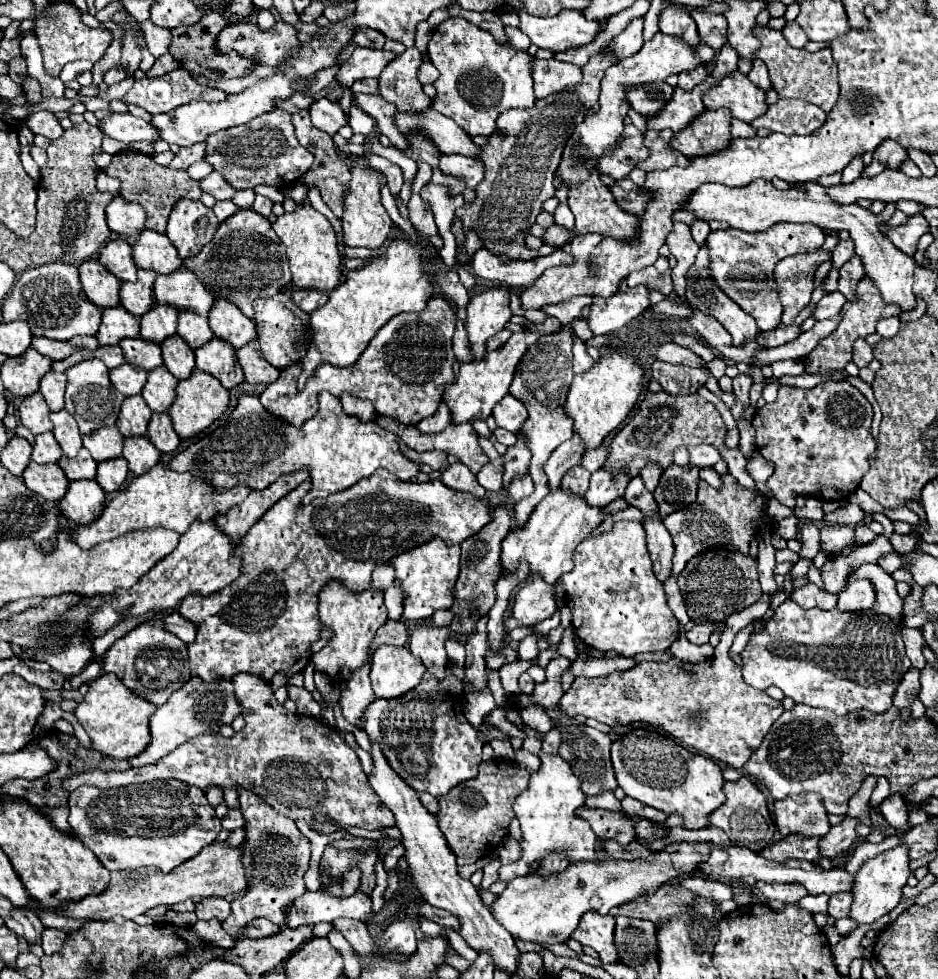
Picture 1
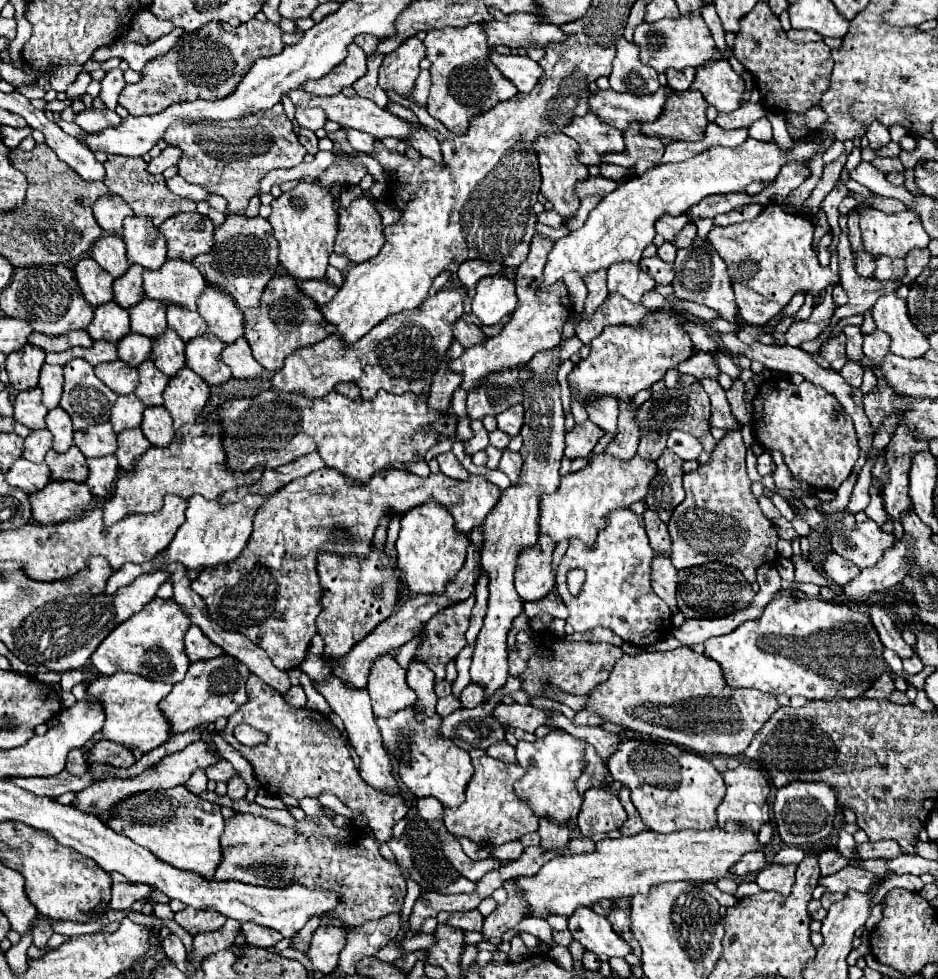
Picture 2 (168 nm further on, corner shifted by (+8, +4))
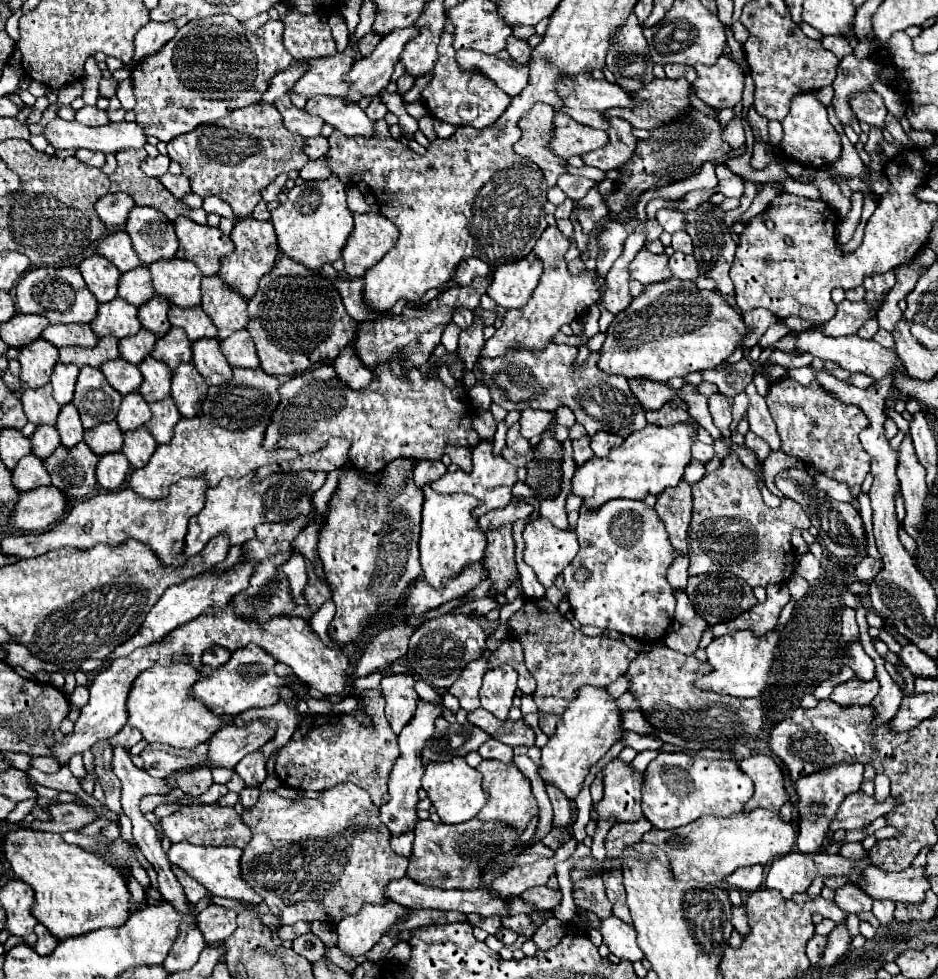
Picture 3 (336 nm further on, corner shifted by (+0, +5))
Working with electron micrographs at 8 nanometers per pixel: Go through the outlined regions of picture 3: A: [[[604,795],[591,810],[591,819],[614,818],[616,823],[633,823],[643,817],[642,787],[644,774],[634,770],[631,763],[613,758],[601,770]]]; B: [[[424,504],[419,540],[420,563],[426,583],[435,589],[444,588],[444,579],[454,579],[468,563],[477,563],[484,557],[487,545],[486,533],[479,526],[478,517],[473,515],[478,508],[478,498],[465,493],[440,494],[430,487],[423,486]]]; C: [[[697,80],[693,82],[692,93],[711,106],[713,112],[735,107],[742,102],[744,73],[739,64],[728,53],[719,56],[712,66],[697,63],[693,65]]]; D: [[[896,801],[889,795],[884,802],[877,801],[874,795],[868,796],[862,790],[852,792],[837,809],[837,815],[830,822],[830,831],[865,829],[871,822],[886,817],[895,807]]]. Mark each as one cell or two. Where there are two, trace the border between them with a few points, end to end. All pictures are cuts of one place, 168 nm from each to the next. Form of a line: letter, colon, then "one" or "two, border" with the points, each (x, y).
A: one
B: one
C: one
D: one

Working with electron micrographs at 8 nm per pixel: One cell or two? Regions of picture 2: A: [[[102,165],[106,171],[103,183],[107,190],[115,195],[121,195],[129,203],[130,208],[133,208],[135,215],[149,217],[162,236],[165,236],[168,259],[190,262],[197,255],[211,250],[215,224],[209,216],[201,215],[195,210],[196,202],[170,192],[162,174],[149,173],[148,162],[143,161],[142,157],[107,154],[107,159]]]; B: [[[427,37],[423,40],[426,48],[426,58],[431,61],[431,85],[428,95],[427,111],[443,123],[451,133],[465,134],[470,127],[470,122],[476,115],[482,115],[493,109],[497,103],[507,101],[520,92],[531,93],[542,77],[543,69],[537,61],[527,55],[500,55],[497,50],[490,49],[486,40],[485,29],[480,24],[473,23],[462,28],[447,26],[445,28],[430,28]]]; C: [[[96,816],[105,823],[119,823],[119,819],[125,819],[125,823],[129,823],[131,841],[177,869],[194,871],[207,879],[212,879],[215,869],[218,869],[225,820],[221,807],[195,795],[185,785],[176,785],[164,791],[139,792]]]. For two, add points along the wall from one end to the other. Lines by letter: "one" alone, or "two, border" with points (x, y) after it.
A: two, border (195, 211), (176, 212), (169, 216), (158, 228)
B: two, border (491, 49), (489, 51), (489, 59), (520, 91)
C: one

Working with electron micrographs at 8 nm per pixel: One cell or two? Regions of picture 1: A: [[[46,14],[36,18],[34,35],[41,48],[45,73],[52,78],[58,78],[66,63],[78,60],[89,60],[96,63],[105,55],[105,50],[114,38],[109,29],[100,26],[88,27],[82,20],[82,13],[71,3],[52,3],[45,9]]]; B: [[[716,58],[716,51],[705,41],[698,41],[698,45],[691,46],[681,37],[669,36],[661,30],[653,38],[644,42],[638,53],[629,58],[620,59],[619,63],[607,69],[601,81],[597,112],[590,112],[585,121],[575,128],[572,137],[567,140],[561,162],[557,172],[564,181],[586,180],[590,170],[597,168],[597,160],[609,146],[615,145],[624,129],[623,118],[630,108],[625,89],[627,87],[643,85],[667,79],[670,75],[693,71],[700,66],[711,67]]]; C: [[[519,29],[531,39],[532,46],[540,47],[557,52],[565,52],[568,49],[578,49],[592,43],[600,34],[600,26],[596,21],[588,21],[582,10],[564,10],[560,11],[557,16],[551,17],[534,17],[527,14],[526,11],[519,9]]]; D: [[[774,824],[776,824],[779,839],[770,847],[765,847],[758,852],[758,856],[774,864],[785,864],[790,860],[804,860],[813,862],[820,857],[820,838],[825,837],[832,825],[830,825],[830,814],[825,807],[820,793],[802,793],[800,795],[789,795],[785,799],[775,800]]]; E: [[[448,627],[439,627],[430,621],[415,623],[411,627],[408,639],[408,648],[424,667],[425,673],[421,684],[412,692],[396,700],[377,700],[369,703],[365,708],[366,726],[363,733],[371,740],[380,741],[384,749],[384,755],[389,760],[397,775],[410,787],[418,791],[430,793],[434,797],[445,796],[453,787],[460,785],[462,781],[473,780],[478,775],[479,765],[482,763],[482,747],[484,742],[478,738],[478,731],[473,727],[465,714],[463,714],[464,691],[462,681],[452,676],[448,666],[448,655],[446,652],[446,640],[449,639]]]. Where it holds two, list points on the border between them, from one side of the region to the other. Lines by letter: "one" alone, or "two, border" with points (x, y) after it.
A: one
B: one
C: one
D: two, border (819, 838), (810, 838), (793, 833), (779, 839)
E: two, border (448, 666), (445, 669), (445, 676), (439, 681), (425, 670)

